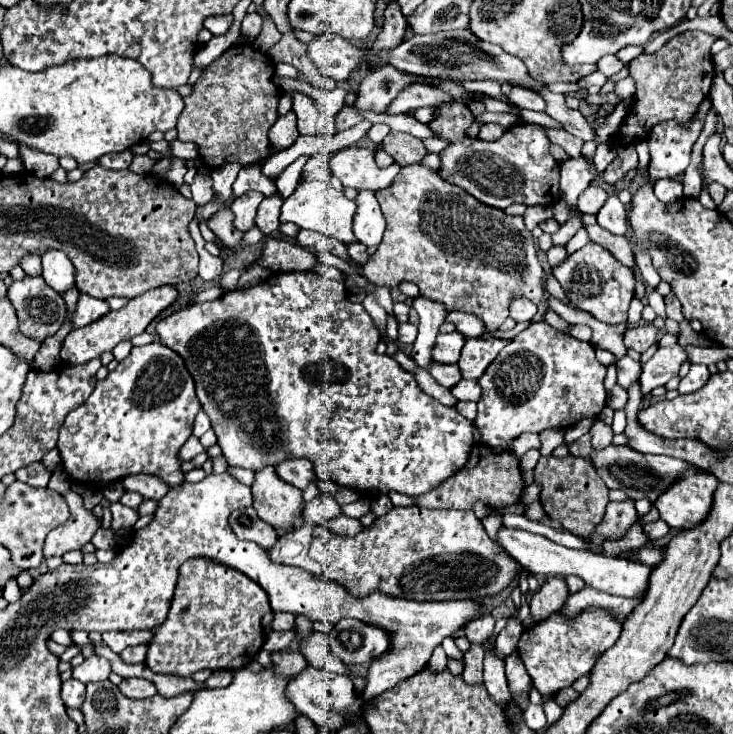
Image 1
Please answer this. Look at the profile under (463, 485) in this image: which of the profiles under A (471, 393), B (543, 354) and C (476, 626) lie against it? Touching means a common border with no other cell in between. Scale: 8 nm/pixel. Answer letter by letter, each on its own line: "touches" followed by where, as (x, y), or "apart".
A: apart
B: touches (492, 449)
C: apart

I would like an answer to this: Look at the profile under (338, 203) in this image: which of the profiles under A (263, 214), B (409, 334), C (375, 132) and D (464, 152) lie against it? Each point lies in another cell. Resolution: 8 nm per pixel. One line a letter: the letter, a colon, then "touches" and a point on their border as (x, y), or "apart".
A: touches (279, 212)
B: apart
C: apart
D: apart

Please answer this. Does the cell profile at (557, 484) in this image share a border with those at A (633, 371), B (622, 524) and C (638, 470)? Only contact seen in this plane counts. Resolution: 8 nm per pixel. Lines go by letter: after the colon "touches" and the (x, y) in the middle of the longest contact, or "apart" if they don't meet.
A: apart
B: touches (600, 523)
C: touches (593, 469)

